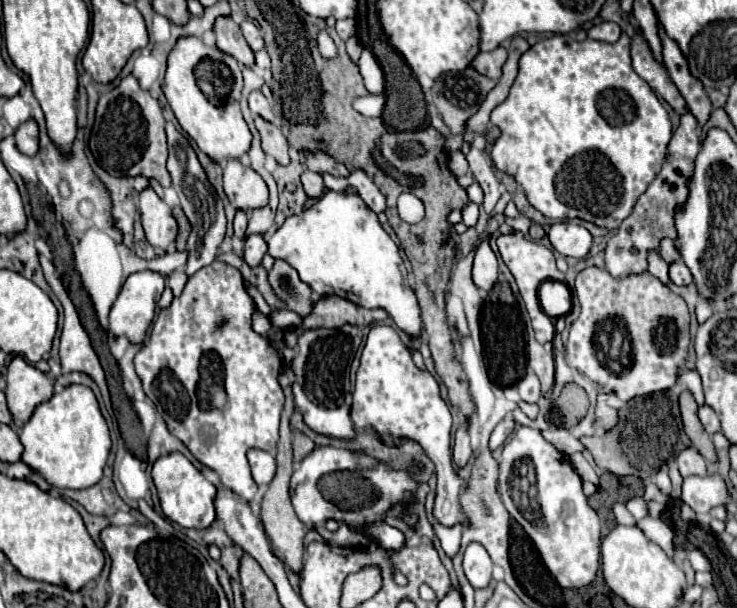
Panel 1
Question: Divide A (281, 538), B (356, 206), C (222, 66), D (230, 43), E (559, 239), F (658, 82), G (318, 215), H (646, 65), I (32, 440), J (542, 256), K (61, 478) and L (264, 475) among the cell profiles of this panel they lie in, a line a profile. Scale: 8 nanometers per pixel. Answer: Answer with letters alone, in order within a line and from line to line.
A
B G
C
D
E
F H
I K
J
L

